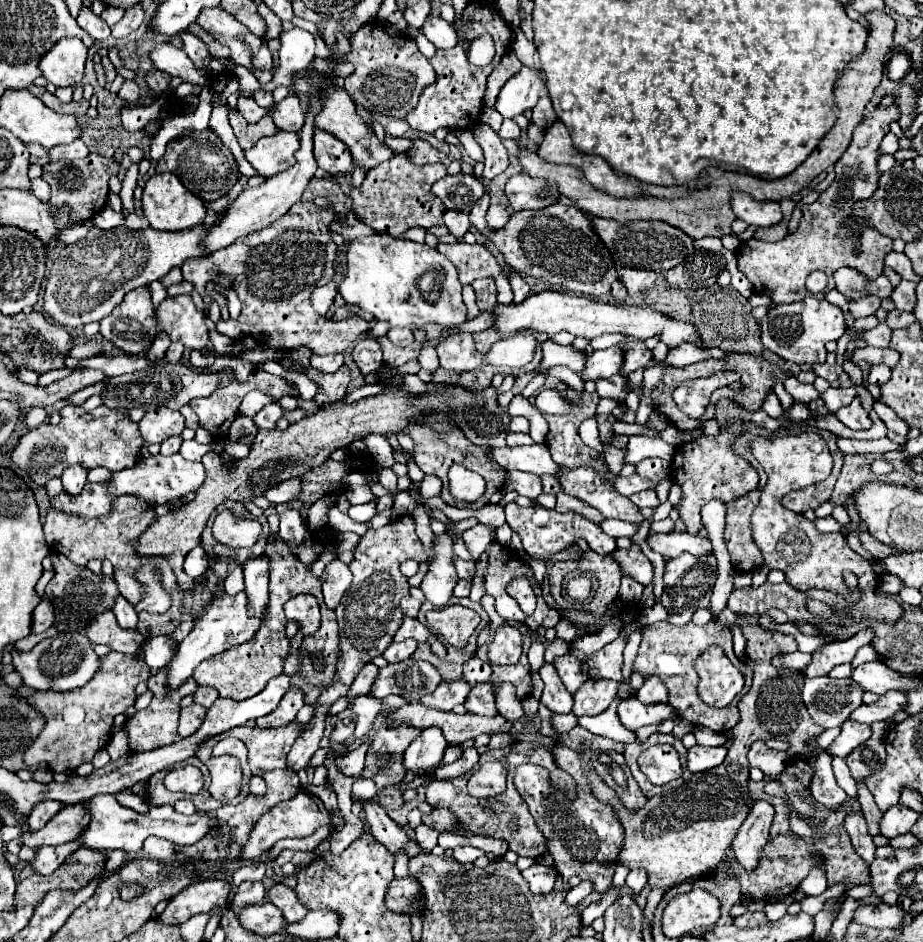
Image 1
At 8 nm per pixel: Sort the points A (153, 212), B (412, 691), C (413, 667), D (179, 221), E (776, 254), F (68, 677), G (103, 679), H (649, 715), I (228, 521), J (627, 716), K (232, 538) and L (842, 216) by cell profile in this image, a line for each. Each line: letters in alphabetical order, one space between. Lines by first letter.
A D
B C
E L
F
G
H J
I K

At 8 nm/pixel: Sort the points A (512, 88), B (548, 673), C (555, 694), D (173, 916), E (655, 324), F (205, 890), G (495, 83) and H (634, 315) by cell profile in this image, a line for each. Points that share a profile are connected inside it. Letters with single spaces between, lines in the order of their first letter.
A
B C
D F
E H
G

